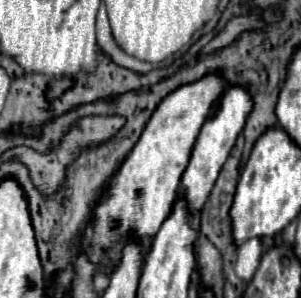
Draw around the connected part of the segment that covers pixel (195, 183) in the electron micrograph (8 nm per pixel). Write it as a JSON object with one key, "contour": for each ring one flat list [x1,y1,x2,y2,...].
{"contour":[[230,87,224,93,216,113,210,119,206,119,206,123,202,125,202,131,192,147,190,163,188,163,188,167,182,175,182,183,180,183,180,197,184,197,184,201,188,203,190,213,200,211,202,205,206,203,206,199,214,187,214,181,236,143,236,137,240,135,240,131,244,127,244,121,246,121,246,115,250,113,250,109,252,109,252,99,248,97,248,93,242,87]]}

